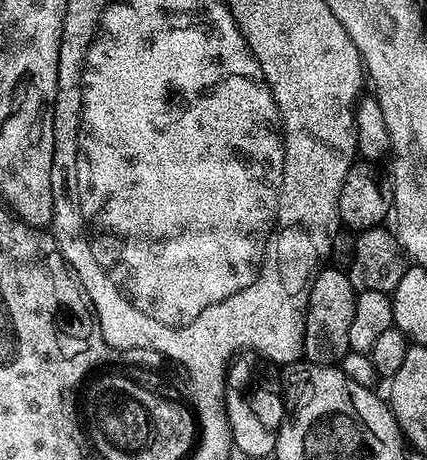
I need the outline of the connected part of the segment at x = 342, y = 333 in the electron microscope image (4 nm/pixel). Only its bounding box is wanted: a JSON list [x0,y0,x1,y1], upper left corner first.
[303,266,355,366]

